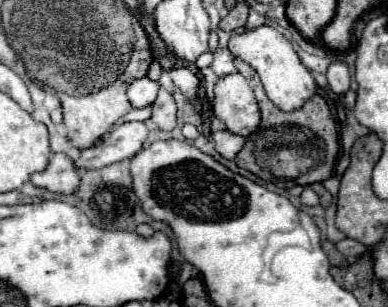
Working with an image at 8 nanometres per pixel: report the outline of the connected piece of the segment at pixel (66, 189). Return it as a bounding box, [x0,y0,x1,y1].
[31,153,81,195]

